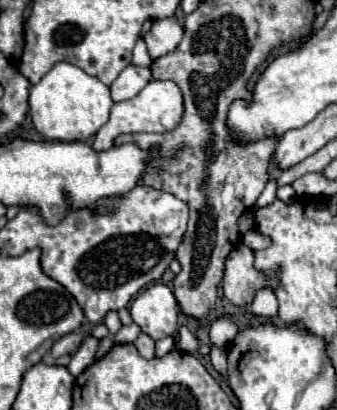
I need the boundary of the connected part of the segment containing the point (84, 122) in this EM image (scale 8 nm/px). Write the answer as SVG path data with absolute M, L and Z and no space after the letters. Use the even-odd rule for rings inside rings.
M57 63L37 85L29 91L29 113L35 129L49 141L87 141L91 139L101 125L109 121L109 111L113 107L113 99L109 95L109 87L103 85L93 75L87 75L81 67L71 63Z

